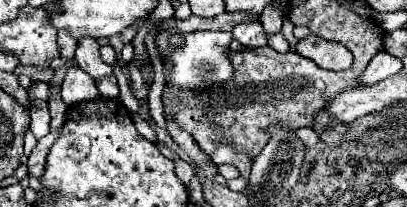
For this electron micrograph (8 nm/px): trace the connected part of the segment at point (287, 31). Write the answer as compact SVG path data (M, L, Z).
M284 17L281 33L288 40L291 51L295 52L296 44L298 43L298 39L295 38L295 36L293 34L293 29L294 29L293 23L289 20L288 17Z

